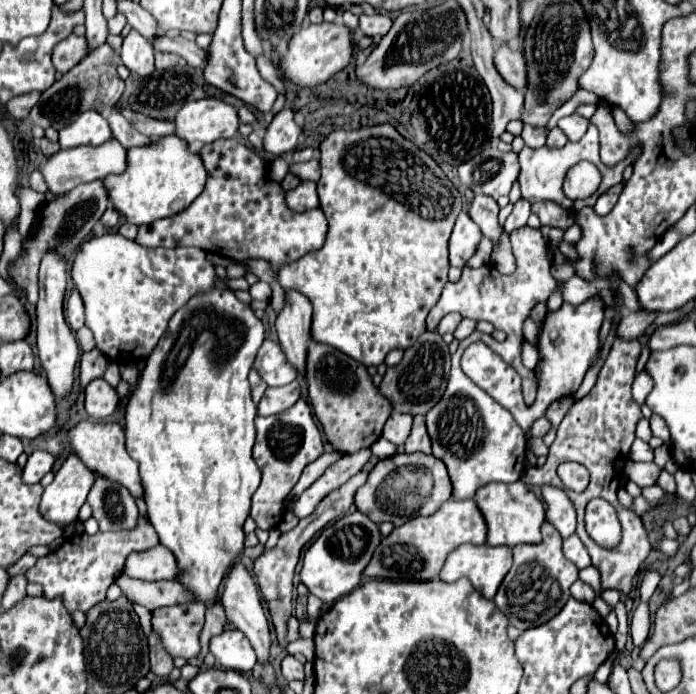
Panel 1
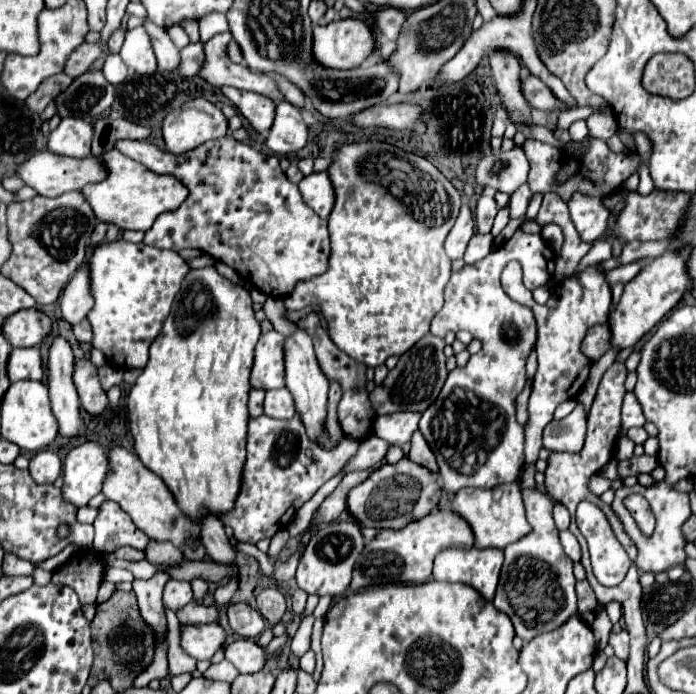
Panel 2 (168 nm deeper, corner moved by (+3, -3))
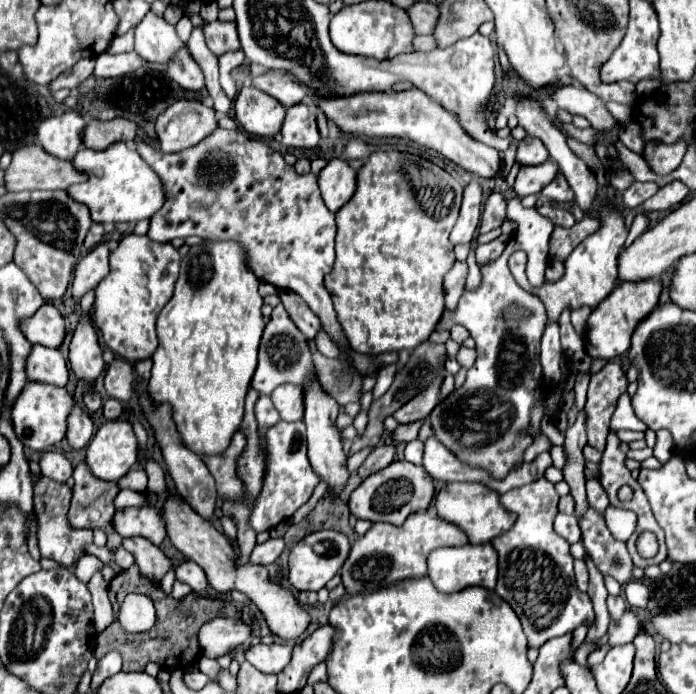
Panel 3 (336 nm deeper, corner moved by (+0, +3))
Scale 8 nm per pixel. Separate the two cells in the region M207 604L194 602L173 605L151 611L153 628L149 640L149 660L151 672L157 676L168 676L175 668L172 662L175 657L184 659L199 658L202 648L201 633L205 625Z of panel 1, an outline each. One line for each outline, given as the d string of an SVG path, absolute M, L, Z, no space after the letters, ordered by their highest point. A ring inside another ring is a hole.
M194 602L190 604L173 605L151 611L151 627L160 635L161 643L172 658L183 657L184 659L199 658L202 648L201 633L205 625L207 604Z
M152 630L149 637L149 660L151 672L157 676L168 676L175 668L173 658L161 643L161 637Z

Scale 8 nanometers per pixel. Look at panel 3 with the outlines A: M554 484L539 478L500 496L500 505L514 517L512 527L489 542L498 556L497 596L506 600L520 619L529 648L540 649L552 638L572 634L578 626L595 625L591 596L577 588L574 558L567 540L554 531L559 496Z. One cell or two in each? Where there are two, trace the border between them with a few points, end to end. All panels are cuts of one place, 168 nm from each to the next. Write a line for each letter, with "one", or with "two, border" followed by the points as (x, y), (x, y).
A: one

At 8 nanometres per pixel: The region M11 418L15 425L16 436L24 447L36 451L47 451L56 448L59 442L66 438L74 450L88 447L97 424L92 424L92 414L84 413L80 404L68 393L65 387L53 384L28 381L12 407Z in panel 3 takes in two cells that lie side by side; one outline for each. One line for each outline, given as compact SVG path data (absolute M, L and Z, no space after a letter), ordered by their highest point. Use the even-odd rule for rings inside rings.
M28 381L12 407L11 418L15 425L16 436L24 447L36 451L47 451L56 448L56 445L67 435L67 421L75 407L76 400L68 393L65 387L56 387L53 384Z
M76 402L67 421L67 435L65 437L74 450L88 447L97 426L96 423L92 424L90 418L93 418L92 414L84 413L80 404Z

